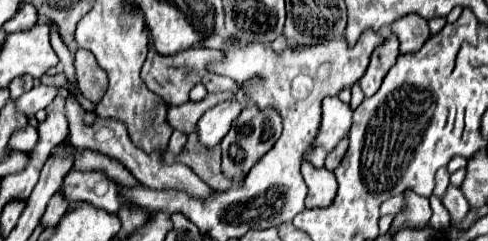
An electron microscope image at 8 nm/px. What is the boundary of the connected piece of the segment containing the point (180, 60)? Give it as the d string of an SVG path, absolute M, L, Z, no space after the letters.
M149 49L149 53L141 68L140 76L145 85L157 93L167 105L183 105L189 101L189 91L201 81L205 85L205 89L209 93L219 93L219 91L237 91L237 85L227 79L227 77L219 77L219 75L211 75L205 65L209 61L219 61L223 55L219 51L211 51L211 49L187 49L185 53L175 53L171 56L159 55L154 49Z

